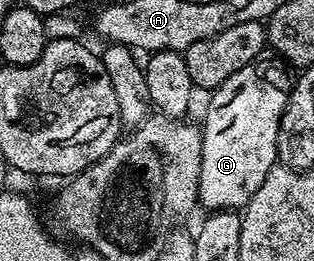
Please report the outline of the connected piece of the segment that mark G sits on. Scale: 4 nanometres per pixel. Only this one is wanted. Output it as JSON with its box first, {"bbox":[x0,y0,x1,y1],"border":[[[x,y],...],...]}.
{"bbox":[199,58,293,212],"border":[[[274,58],[254,59],[245,69],[237,69],[220,87],[210,92],[207,112],[203,115],[201,130],[201,173],[199,174],[199,203],[207,206],[208,212],[233,211],[246,207],[247,203],[261,189],[269,169],[277,165],[279,158],[279,126],[283,110],[287,108],[287,97],[291,94],[293,75],[282,62]]]}

